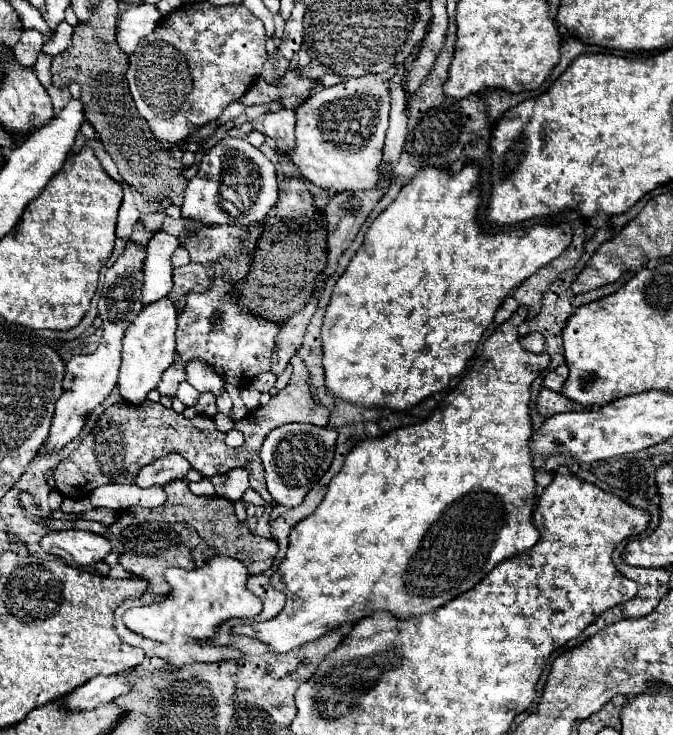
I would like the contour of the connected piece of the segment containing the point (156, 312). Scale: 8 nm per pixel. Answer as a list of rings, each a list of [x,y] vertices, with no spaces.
[[[168,298],[142,308],[138,318],[128,326],[124,334],[122,364],[118,374],[120,398],[132,406],[140,406],[148,392],[160,382],[164,370],[174,362],[174,332],[176,332],[176,308]]]

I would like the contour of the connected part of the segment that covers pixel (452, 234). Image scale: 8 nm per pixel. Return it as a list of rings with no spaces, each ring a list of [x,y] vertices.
[[[468,164],[468,168],[462,168],[460,172],[456,172],[456,176],[452,176],[452,172],[444,172],[444,168],[424,168],[416,172],[416,176],[400,190],[398,198],[370,224],[362,248],[356,252],[348,270],[336,282],[330,306],[326,308],[326,316],[324,316],[322,364],[326,372],[326,386],[334,396],[362,406],[390,406],[394,410],[406,410],[416,406],[420,400],[446,390],[450,380],[464,372],[466,362],[474,356],[486,330],[494,322],[496,310],[502,306],[504,298],[512,292],[512,288],[516,288],[536,270],[540,270],[542,266],[558,258],[572,240],[570,224],[568,224],[568,230],[564,228],[564,224],[556,224],[556,226],[536,224],[534,228],[518,230],[518,232],[488,232],[478,224],[478,206],[480,206],[480,166],[478,164]]]

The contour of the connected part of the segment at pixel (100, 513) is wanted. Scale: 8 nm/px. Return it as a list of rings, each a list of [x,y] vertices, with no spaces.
[[[96,508],[96,510],[92,510],[92,512],[84,512],[82,518],[84,518],[84,520],[100,522],[100,524],[104,524],[104,526],[110,526],[110,524],[114,524],[114,522],[118,520],[118,514],[116,514],[114,510],[110,510],[110,508]]]

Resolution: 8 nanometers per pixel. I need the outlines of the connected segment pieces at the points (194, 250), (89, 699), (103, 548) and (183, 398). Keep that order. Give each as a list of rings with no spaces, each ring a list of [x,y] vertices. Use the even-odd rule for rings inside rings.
[[[206,226],[184,242],[192,262],[214,264],[222,256],[236,256],[240,252],[240,238],[248,234],[248,228],[240,226]]]
[[[112,674],[112,676],[94,676],[90,682],[84,686],[76,688],[74,692],[68,694],[66,706],[70,710],[80,710],[80,708],[96,708],[98,704],[110,702],[126,692],[130,692],[132,682],[124,678],[122,674]]]
[[[84,530],[48,532],[42,538],[40,546],[44,548],[44,552],[80,566],[92,566],[96,562],[102,562],[112,550],[110,542],[104,536]]]
[[[188,382],[180,384],[180,388],[178,388],[178,400],[180,400],[184,406],[196,406],[198,396],[200,396],[200,392],[196,392]]]

